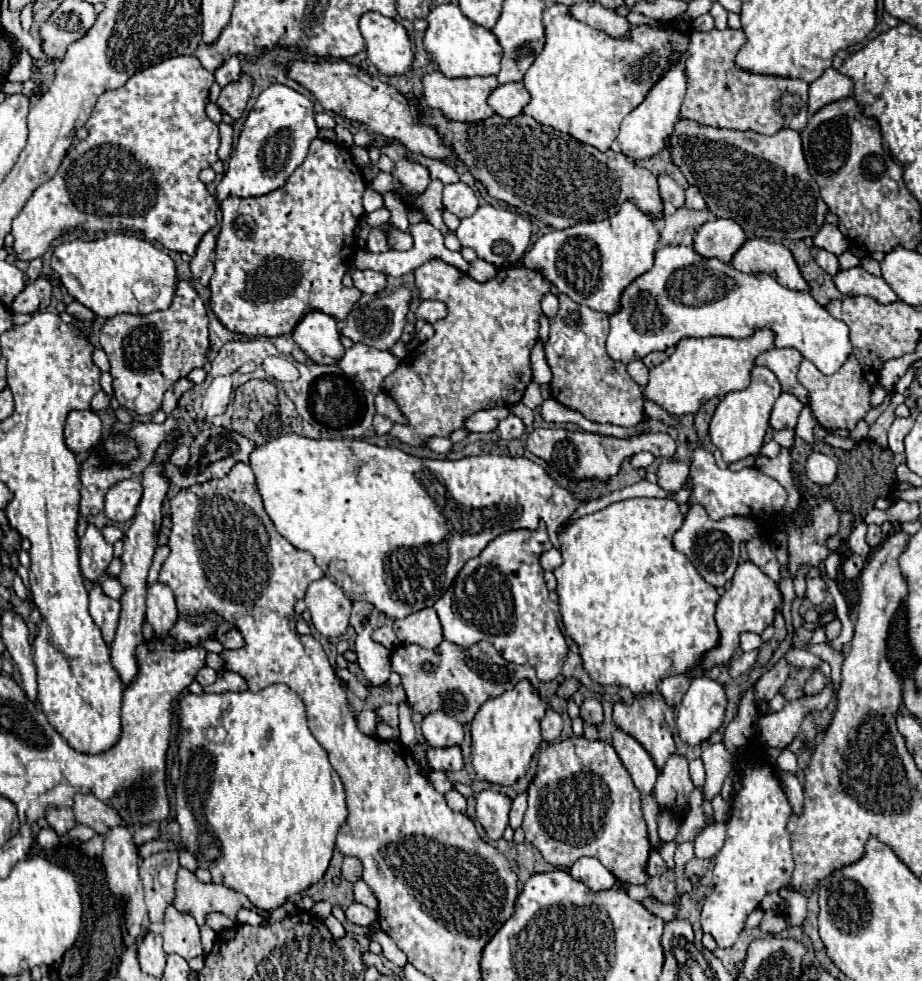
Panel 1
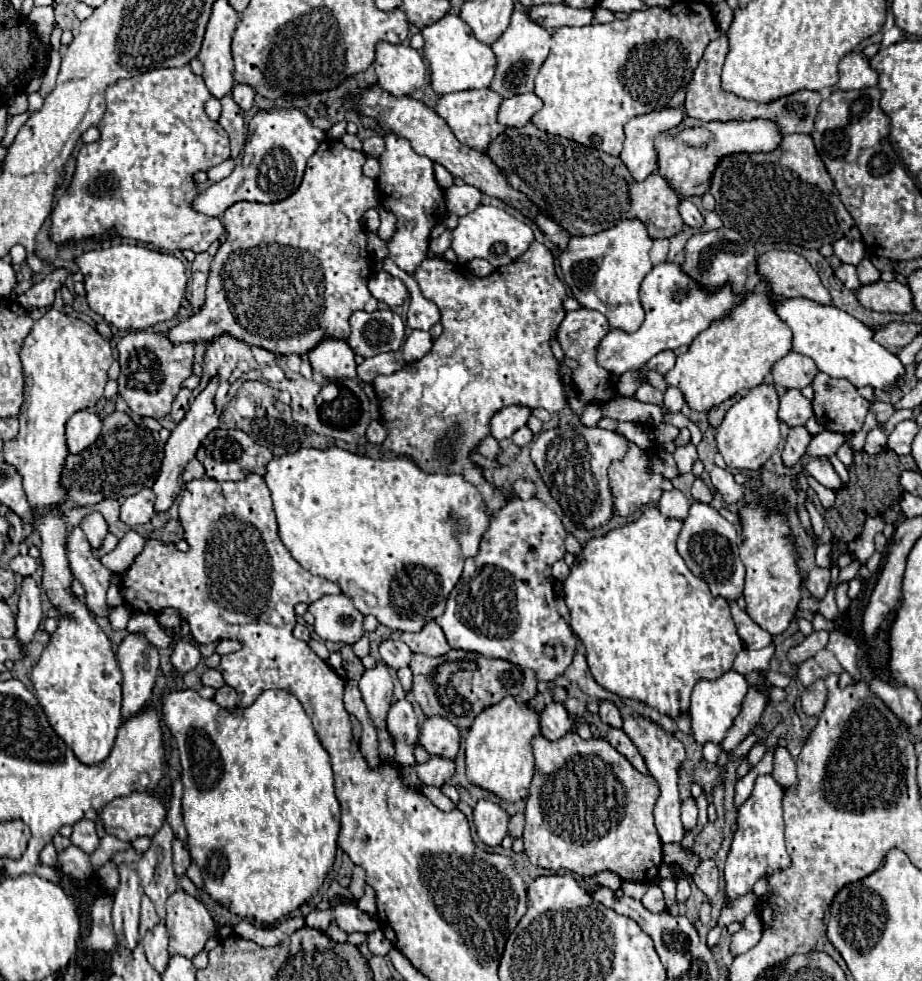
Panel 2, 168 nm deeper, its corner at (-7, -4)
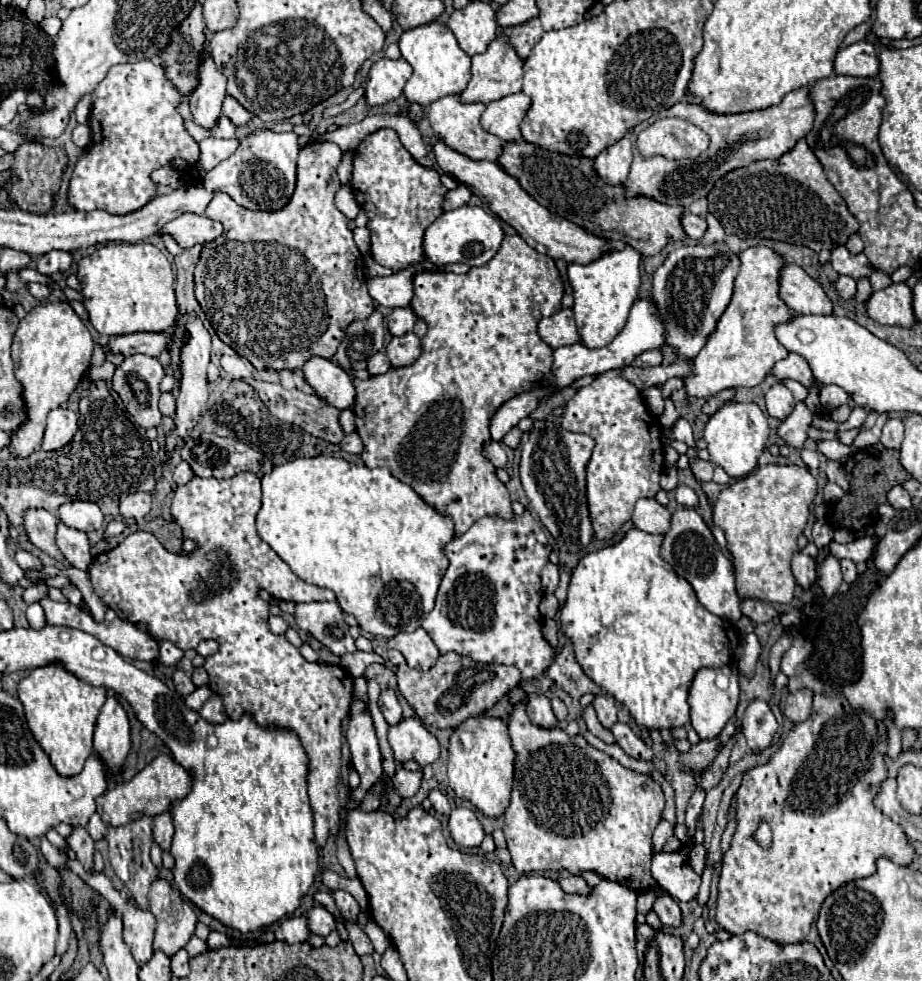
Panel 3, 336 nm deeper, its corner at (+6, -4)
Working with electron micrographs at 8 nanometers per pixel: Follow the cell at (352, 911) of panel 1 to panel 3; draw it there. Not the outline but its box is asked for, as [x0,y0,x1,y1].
[306,905,336,937]

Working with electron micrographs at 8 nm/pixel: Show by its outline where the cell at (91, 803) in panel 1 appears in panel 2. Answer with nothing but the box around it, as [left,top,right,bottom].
[99,791,167,841]

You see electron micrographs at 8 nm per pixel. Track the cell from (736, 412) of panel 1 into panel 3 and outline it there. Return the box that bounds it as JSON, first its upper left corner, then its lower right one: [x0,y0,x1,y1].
[704,401,770,479]

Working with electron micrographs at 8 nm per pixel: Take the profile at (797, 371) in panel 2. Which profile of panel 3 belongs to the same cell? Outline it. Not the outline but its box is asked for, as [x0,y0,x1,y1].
[770,353,821,413]

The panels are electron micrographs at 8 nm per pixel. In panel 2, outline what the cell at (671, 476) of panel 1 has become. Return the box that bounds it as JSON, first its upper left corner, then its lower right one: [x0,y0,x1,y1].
[659,489,689,521]

